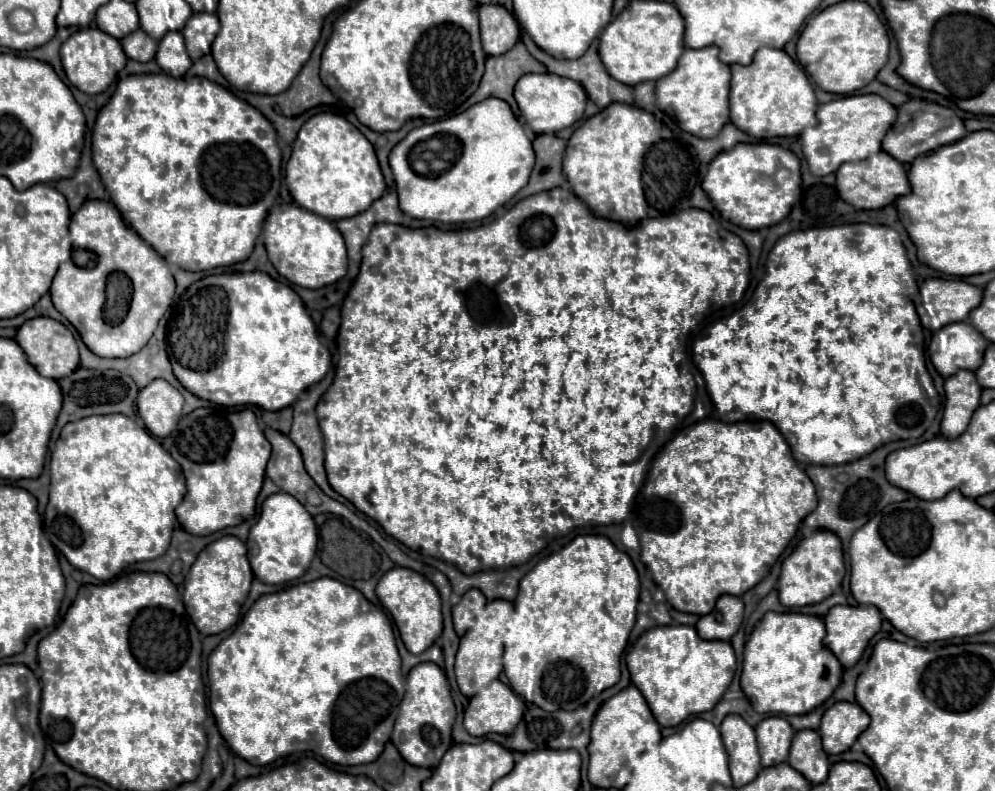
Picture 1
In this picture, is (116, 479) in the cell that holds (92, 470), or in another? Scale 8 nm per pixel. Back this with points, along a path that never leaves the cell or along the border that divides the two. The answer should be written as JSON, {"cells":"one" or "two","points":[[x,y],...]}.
{"cells":"one","points":[[101,480]]}

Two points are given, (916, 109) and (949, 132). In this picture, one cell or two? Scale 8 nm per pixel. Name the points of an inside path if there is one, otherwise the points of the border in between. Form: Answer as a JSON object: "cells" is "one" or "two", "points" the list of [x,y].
{"cells":"one","points":[[941,112],[957,126]]}

